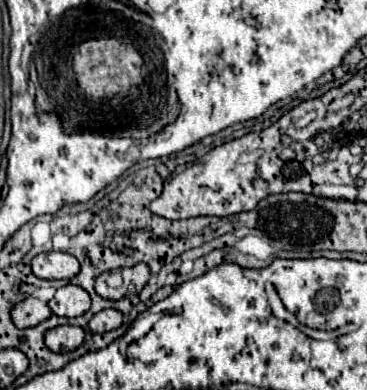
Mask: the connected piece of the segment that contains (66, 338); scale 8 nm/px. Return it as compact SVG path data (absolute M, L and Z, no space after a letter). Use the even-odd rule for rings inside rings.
M58 326L46 332L46 346L52 352L72 352L84 342L84 330L80 326Z

